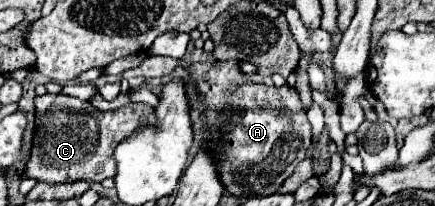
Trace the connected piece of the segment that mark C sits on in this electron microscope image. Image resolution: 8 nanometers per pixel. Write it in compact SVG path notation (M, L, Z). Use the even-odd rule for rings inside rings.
M43 95L35 97L35 129L31 157L23 167L23 179L37 179L43 183L71 183L71 181L103 181L115 175L115 145L131 137L135 129L155 121L153 107L145 103L127 105L119 111L101 113L91 103L77 101L69 95ZM41 125L41 137L39 137Z

